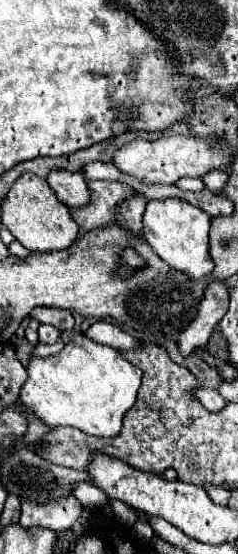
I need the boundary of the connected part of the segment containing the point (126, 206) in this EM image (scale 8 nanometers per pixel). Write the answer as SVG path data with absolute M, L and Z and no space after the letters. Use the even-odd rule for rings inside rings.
M141 195L135 197L135 199L131 199L131 201L121 203L121 209L119 209L119 213L117 213L119 225L123 225L125 229L133 231L135 235L141 235L141 227L143 227L141 219L143 219L145 203L147 203L147 199L141 197Z

